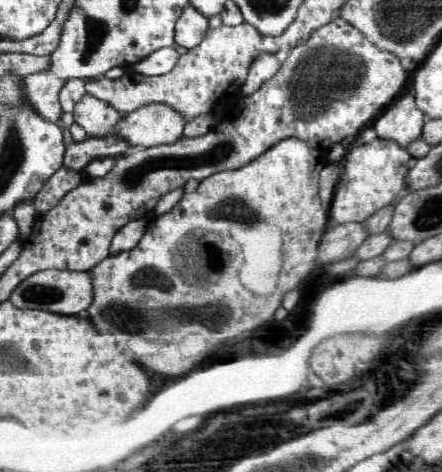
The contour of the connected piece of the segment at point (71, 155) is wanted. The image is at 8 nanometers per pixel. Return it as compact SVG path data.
M113 133L106 137L89 137L80 143L72 142L66 146L63 166L82 172L93 159L106 156L116 157L118 154L128 153L131 149L130 145Z

